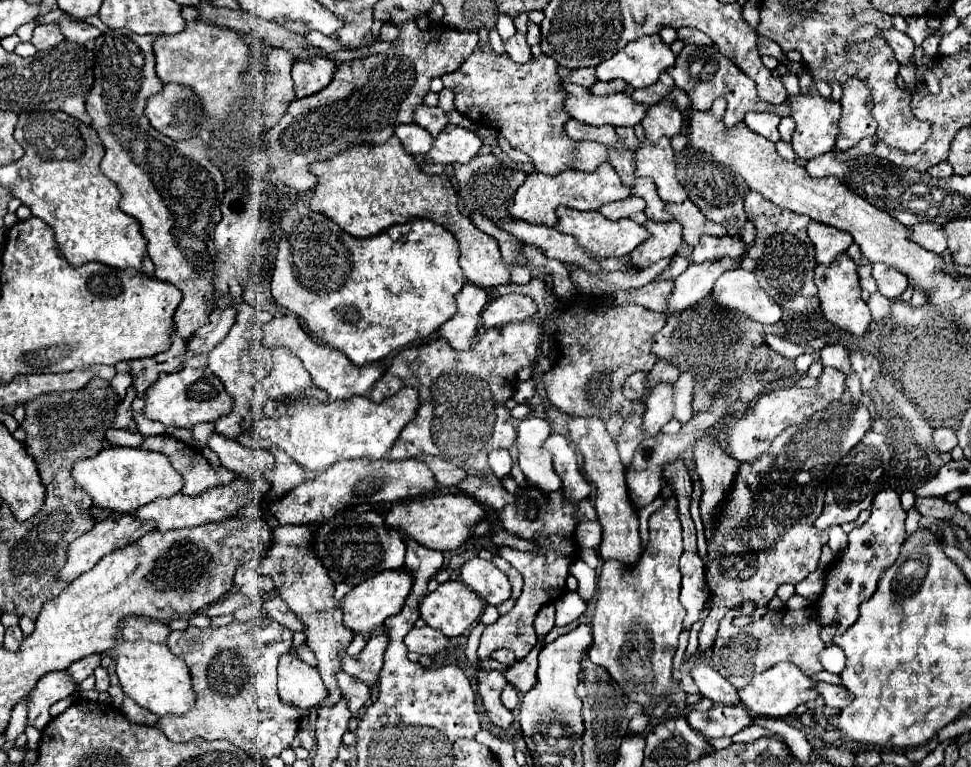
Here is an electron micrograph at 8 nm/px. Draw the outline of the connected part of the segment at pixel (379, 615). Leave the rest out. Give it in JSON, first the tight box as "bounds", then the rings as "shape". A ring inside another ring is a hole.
{"bounds":[342,569,410,635],"shape":[[[386,569],[386,573],[378,573],[366,581],[362,581],[358,587],[354,587],[344,599],[342,599],[342,611],[344,611],[344,625],[362,635],[372,635],[388,617],[398,613],[410,593],[410,573],[406,569]]]}

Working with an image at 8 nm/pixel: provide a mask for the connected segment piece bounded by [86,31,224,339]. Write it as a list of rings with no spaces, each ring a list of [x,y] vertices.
[[[108,31],[96,39],[96,79],[86,97],[86,111],[106,149],[100,165],[102,173],[120,189],[120,209],[140,221],[156,277],[174,283],[184,295],[174,323],[176,333],[182,339],[190,339],[206,325],[208,313],[214,311],[208,295],[214,291],[214,227],[220,221],[224,177],[208,159],[206,143],[200,137],[182,143],[172,141],[158,133],[144,117],[146,97],[162,89],[154,69],[154,41],[156,35],[136,35],[130,31]]]

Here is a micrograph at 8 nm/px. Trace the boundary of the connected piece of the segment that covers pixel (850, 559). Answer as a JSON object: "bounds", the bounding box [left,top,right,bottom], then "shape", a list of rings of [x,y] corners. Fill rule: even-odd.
{"bounds":[816,489,906,645],"shape":[[[884,489],[874,497],[874,505],[870,507],[870,519],[848,535],[848,547],[840,553],[838,563],[826,571],[824,591],[816,603],[818,621],[822,621],[822,641],[826,645],[834,645],[832,637],[844,633],[858,619],[858,607],[862,601],[874,595],[878,577],[884,569],[888,569],[900,555],[900,545],[906,539],[906,511],[900,507],[900,495],[894,489]]]}

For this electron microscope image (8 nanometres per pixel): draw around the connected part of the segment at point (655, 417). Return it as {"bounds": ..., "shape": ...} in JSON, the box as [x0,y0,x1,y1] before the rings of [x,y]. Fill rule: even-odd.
{"bounds":[642,385,674,437],"shape":[[[656,385],[650,389],[648,399],[646,399],[646,413],[642,421],[642,429],[646,431],[648,437],[654,437],[660,433],[660,429],[672,419],[674,413],[674,401],[672,401],[672,391],[674,385]]]}

